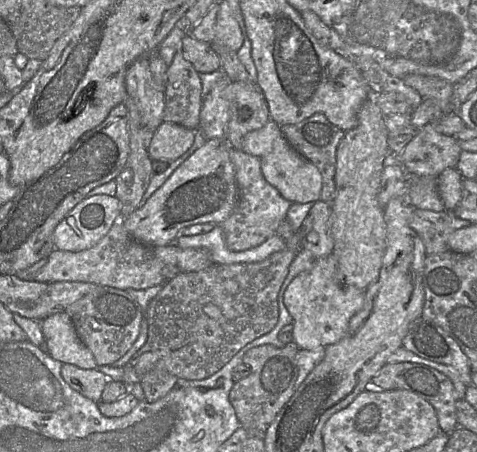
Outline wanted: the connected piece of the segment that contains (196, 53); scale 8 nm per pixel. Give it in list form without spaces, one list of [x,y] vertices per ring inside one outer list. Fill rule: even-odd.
[[[190,33],[184,35],[181,50],[198,73],[211,73],[221,69],[220,58],[213,46],[197,40]]]

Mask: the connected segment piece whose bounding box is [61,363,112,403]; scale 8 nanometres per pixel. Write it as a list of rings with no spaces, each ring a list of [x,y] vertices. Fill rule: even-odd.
[[[68,363],[62,364],[61,376],[69,387],[96,403],[101,401],[106,383],[112,380],[96,369],[81,369]]]

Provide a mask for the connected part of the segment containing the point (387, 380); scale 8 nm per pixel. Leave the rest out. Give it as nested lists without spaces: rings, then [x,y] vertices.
[[[412,362],[386,363],[366,386],[366,391],[407,390],[424,399],[435,409],[441,433],[450,434],[458,427],[456,415],[457,393],[452,381],[440,371]]]

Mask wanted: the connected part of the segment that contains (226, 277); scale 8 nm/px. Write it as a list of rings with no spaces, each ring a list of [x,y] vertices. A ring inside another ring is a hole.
[[[299,231],[286,242],[286,247],[278,252],[273,253],[268,258],[261,262],[256,263],[236,263],[236,264],[212,264],[211,266],[197,271],[189,273],[179,273],[172,279],[166,281],[163,284],[163,288],[160,292],[149,302],[147,307],[147,340],[145,344],[131,357],[127,364],[123,367],[124,378],[123,382],[125,384],[140,383],[143,377],[154,370],[164,371],[171,375],[176,376],[178,379],[184,380],[203,380],[212,376],[214,373],[219,371],[223,366],[225,366],[244,346],[252,342],[256,338],[259,338],[268,332],[270,332],[276,325],[279,310],[278,310],[278,293],[283,284],[289,267],[294,260],[298,250],[301,248],[300,244],[300,234]],[[208,304],[216,306],[220,310],[219,318],[211,318],[204,312],[204,307]]]

